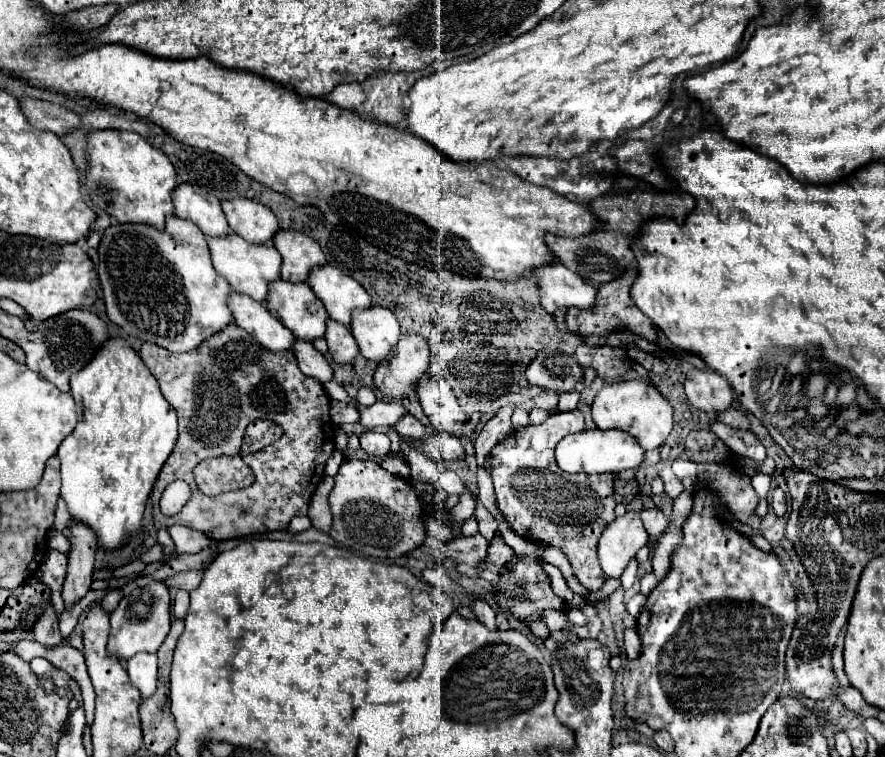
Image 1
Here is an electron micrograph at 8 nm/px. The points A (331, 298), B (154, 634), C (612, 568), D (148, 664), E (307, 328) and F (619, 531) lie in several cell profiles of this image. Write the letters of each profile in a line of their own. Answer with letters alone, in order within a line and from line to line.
A
B
C F
D
E

